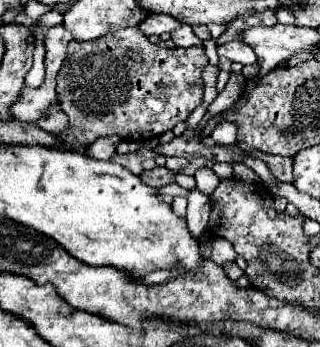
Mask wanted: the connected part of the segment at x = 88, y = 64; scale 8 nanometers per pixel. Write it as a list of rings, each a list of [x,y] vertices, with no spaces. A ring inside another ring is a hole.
[[[137,27],[109,33],[97,41],[71,41],[57,75],[57,97],[69,117],[69,129],[57,135],[61,141],[77,145],[79,153],[105,135],[117,135],[125,141],[159,137],[177,123],[183,123],[201,105],[201,73],[207,63],[203,47],[167,47],[165,41],[153,45]],[[129,49],[141,61],[129,61]]]

